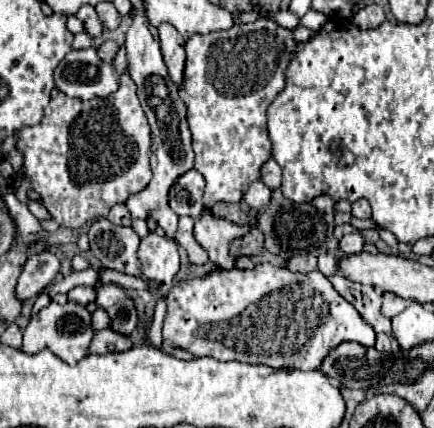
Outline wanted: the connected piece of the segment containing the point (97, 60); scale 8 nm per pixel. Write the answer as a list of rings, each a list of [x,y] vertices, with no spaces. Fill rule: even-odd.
[[[95,47],[69,51],[55,69],[57,89],[69,97],[109,97],[119,89],[119,83],[121,73],[113,63],[105,63]]]

